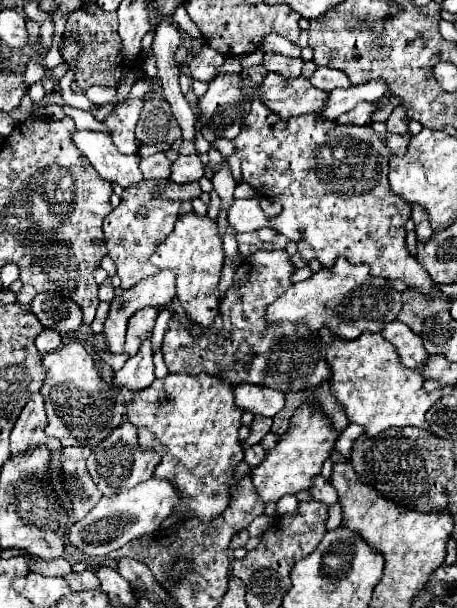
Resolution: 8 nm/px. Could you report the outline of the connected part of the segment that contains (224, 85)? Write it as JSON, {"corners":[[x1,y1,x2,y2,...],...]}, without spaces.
{"corners":[[218,75,210,81,206,95,198,99,198,107,208,119,202,133,210,143,220,137,234,139,240,121,250,113,252,97,242,91,240,81,240,75]]}

